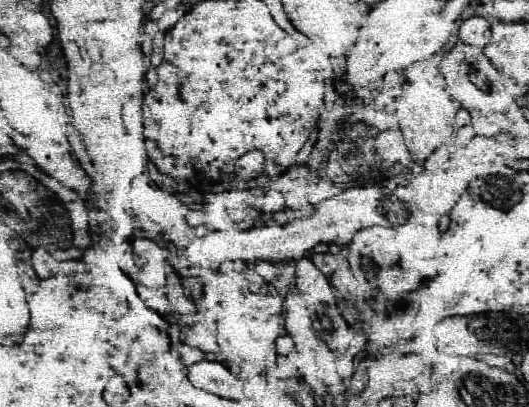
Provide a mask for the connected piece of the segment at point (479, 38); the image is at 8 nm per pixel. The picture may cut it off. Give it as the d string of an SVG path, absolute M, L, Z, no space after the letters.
M484 16L466 18L464 24L458 30L458 38L464 44L472 44L472 46L484 48L484 46L490 44L490 26L492 26L492 22L486 20Z

